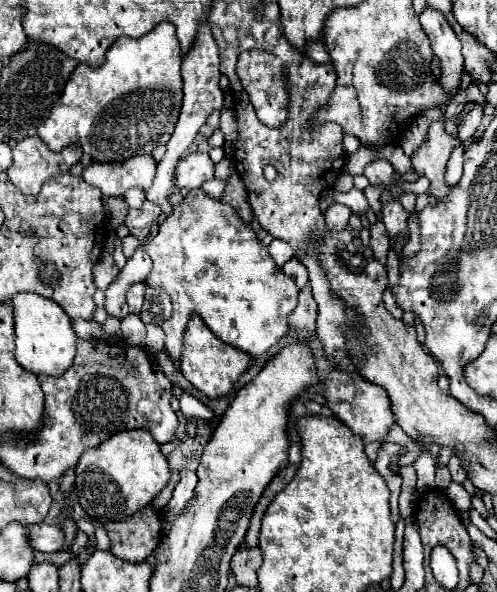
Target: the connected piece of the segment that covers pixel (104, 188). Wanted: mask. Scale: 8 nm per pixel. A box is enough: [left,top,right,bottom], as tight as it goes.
[82,156,156,196]

